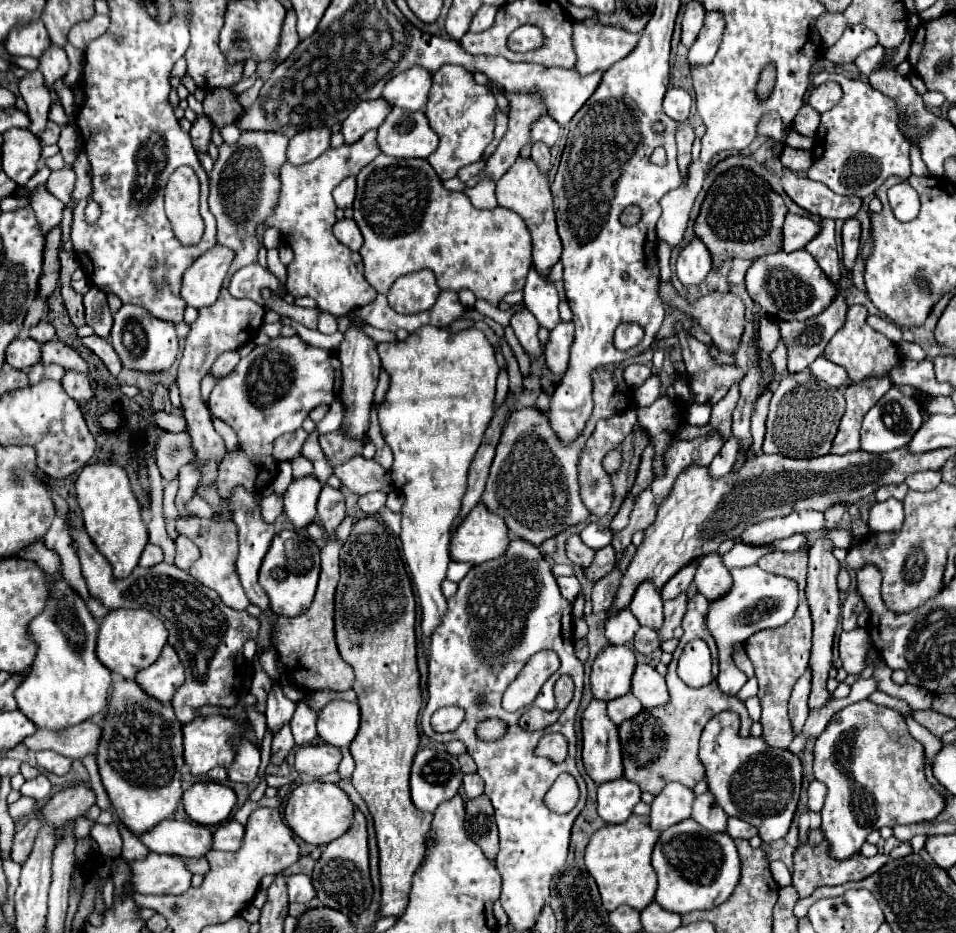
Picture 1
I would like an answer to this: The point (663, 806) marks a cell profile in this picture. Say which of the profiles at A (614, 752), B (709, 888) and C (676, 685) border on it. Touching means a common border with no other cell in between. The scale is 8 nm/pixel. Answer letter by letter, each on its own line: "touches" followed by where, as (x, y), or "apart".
A: apart
B: touches (675, 823)
C: touches (677, 782)

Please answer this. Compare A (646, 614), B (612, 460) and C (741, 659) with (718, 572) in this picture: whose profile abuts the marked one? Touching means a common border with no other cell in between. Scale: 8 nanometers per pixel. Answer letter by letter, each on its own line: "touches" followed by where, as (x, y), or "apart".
A: apart
B: apart
C: apart

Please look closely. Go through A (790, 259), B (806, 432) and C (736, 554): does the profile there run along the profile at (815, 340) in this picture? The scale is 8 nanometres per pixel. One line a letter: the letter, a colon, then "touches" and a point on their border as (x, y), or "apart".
A: touches (811, 316)
B: touches (799, 371)
C: apart

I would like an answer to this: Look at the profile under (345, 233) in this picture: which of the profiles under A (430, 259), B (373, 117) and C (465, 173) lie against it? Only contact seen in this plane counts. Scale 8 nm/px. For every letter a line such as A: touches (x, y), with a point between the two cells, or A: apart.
A: touches (361, 233)
B: apart
C: apart

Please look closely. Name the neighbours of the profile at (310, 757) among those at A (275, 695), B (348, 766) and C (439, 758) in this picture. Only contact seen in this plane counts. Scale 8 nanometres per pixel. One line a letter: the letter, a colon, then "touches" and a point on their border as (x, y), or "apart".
A: apart
B: touches (341, 759)
C: apart

